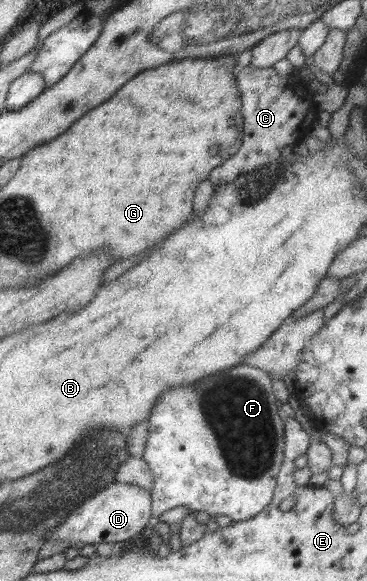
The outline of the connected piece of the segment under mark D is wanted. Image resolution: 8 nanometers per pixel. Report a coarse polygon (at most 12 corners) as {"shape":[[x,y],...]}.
{"shape":[[111,482],[77,503],[51,532],[71,546],[137,536],[150,494]]}

